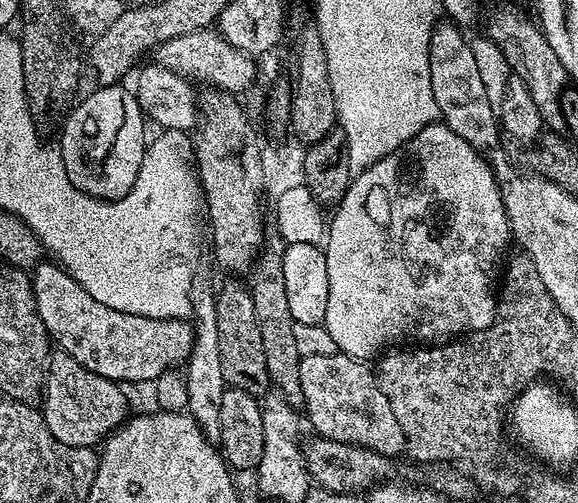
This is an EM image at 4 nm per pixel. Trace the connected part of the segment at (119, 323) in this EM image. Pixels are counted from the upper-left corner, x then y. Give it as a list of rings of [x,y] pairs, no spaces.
[[[50,263],[34,265],[29,276],[37,314],[54,347],[69,353],[85,370],[93,370],[93,374],[116,382],[128,380],[131,384],[143,384],[146,380],[156,381],[168,370],[178,369],[191,357],[195,329],[187,320],[150,320],[109,310],[109,306],[101,306],[93,294],[85,291],[66,268]]]

